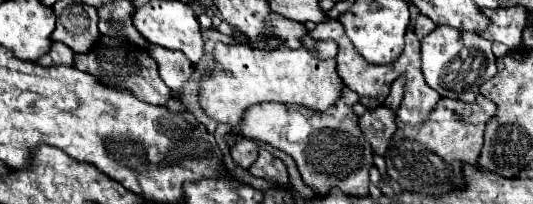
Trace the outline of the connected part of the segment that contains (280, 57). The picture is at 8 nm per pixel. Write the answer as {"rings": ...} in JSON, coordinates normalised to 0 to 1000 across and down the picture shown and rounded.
{"rings":[[[405,211],[402,240],[405,319],[390,328],[390,368],[375,407],[375,525],[383,554],[413,603],[447,613],[458,544],[469,515],[518,495],[533,515],[567,515],[593,544],[612,544],[623,495],[638,475],[645,426],[642,387],[630,368],[627,289],[597,299],[563,240],[473,240],[469,221],[417,221]]]}

